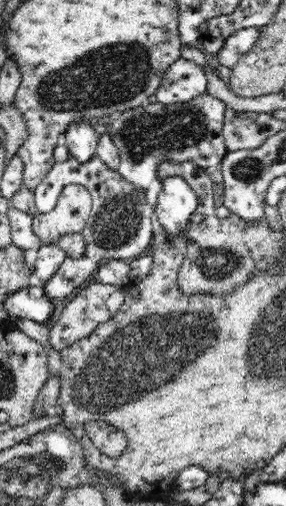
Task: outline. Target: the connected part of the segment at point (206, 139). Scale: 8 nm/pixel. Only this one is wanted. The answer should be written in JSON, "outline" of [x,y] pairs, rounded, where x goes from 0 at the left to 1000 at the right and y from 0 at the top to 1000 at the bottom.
{"outline":[[[724,182],[619,206],[563,206],[531,196],[483,213],[402,227],[371,261],[420,300],[406,340],[472,374],[514,377],[563,320],[640,324],[671,316],[699,332],[745,336],[797,304],[776,263],[790,213],[787,202]]]}

